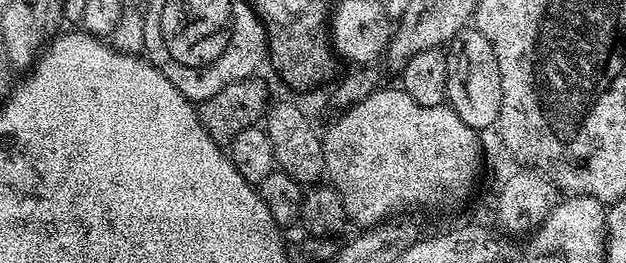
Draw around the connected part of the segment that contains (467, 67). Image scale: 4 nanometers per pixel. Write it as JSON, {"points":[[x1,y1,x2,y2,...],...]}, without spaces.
{"points":[[465,27,453,35,446,45,448,74,446,75,446,101,466,123,466,127,483,131,497,124,500,115,500,78,494,75,494,49,472,27]]}

